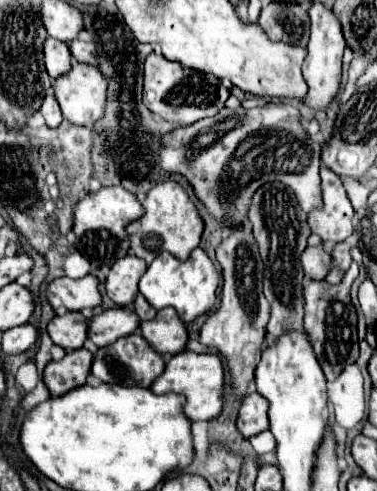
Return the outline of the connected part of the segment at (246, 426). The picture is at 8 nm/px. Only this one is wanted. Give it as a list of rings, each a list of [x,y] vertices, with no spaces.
[[[252,393],[252,395],[246,395],[244,401],[242,401],[242,407],[240,407],[240,413],[238,413],[238,431],[250,439],[262,431],[268,429],[268,401],[258,395],[258,393]]]

